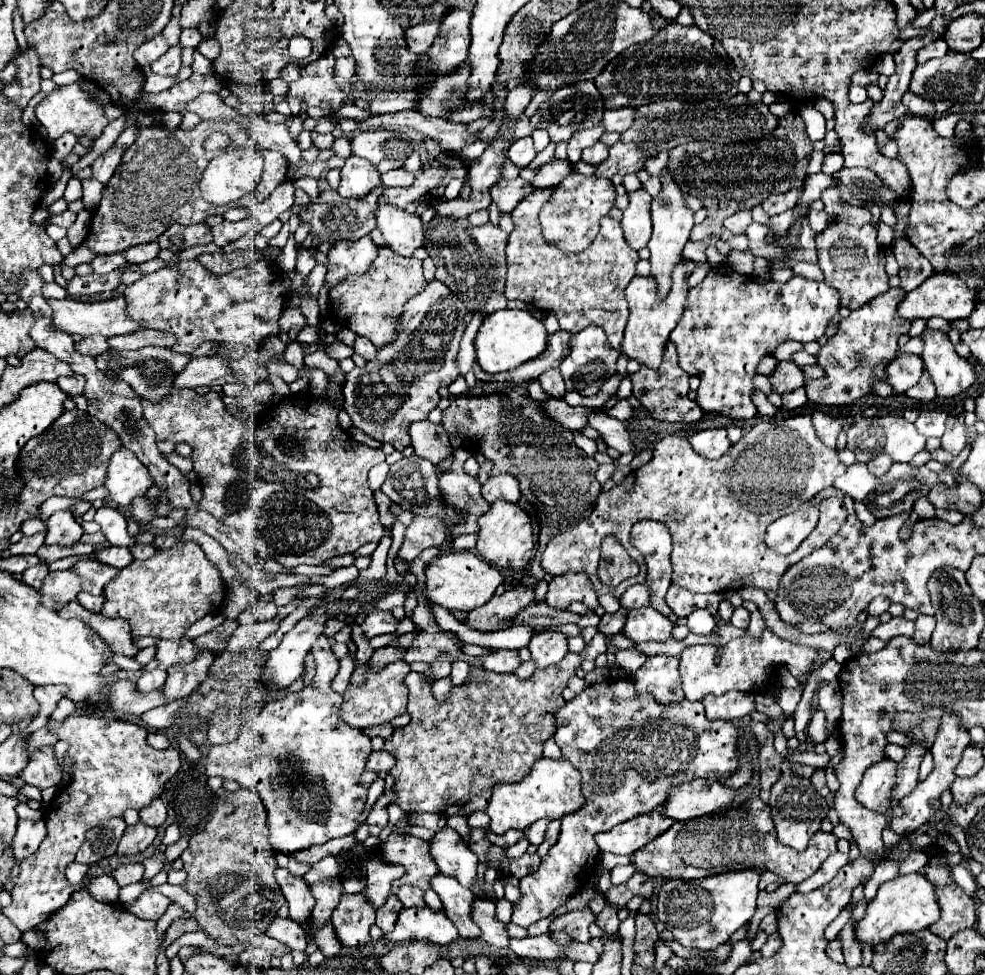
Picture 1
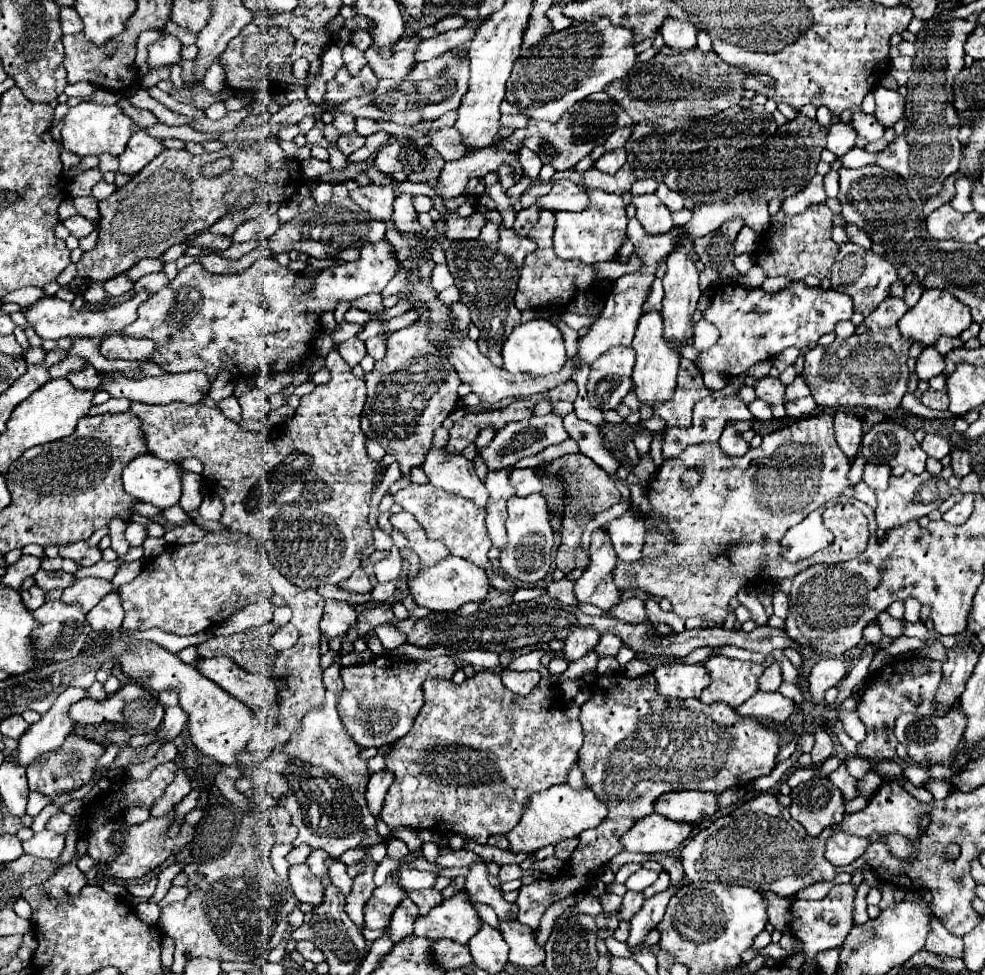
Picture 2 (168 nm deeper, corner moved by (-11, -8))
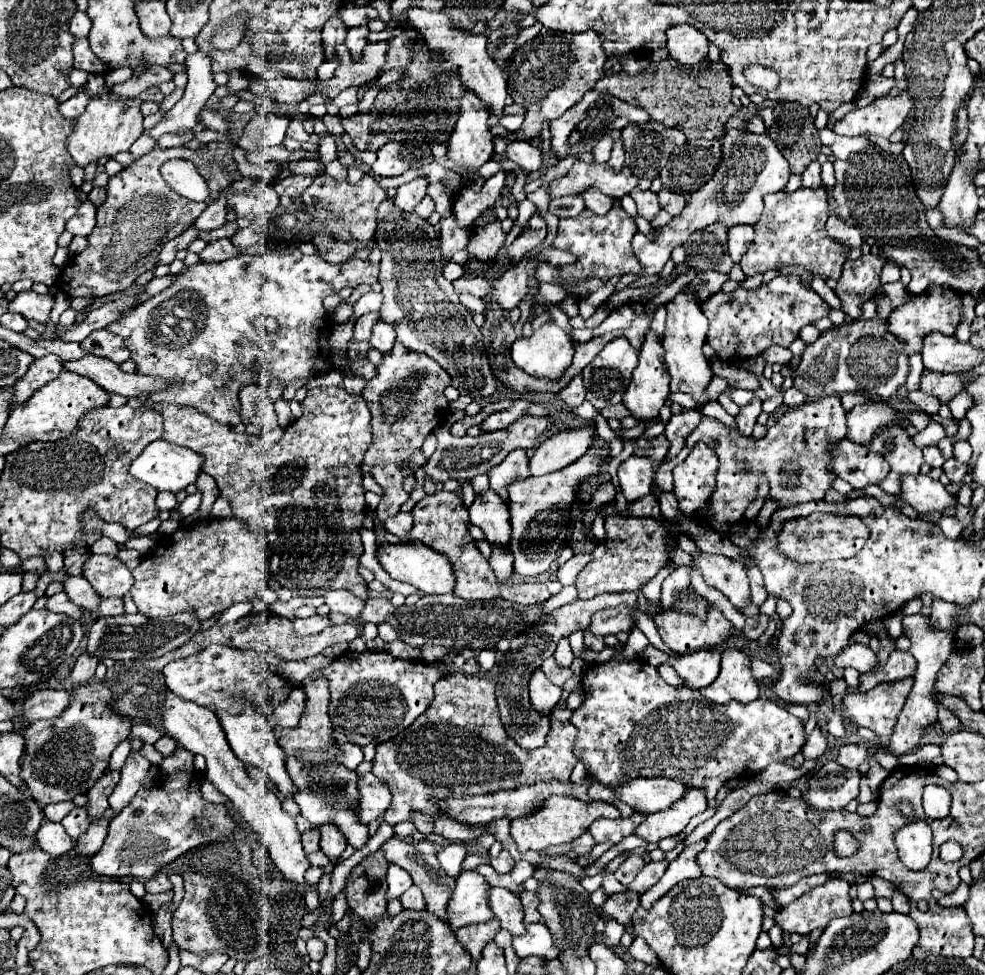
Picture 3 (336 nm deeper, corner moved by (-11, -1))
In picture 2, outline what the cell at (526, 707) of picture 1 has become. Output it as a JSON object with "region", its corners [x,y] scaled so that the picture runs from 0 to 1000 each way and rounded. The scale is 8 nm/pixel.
{"region":[[[486,688],[480,696],[474,696],[470,703],[462,703],[456,696],[434,696],[429,701],[429,713],[431,713],[431,723],[425,729],[419,748],[411,756],[407,756],[399,764],[399,768],[391,774],[391,789],[401,793],[401,801],[391,815],[391,826],[389,826],[389,832],[387,832],[387,838],[389,838],[389,842],[393,844],[395,850],[401,850],[401,848],[409,846],[409,848],[419,848],[421,852],[436,850],[440,854],[444,854],[444,852],[448,852],[448,854],[468,854],[468,856],[474,856],[480,863],[490,867],[490,865],[494,865],[496,856],[515,854],[525,846],[525,842],[529,838],[529,832],[531,832],[531,826],[535,824],[539,813],[551,811],[551,809],[557,809],[559,805],[576,801],[576,791],[586,781],[586,770],[590,768],[592,754],[590,754],[588,737],[578,737],[576,731],[572,729],[572,717],[570,717],[570,713],[565,709],[565,703],[559,694],[549,694],[549,701],[537,713],[525,713],[525,711],[517,709],[515,705],[511,705],[507,690]]]}

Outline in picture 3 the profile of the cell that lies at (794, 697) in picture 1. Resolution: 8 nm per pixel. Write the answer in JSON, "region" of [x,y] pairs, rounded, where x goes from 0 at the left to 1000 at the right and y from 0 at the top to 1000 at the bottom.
{"region":[[[862,661],[852,673],[848,673],[848,687],[856,687],[860,683],[870,685],[872,689],[884,689],[892,681],[890,671],[878,661]]]}

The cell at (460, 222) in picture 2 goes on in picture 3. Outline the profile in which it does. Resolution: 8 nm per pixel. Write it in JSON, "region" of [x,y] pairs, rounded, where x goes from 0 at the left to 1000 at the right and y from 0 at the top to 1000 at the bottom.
{"region":[[[456,222],[456,224],[450,224],[448,226],[448,258],[450,258],[450,267],[456,269],[458,263],[464,258],[464,256],[470,256],[474,254],[474,248],[476,248],[476,238],[472,234],[466,234],[462,230],[462,224]]]}

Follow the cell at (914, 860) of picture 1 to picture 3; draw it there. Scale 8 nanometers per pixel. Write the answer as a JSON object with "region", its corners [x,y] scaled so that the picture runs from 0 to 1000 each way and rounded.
{"region":[[[909,913],[905,925],[907,925],[907,933],[909,935],[913,935],[913,937],[921,937],[923,935],[923,925],[921,925],[921,919],[917,915]]]}

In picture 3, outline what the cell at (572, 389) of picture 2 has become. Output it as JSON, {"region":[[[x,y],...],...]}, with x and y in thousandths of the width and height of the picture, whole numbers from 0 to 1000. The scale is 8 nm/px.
{"region":[[[584,386],[584,388],[578,392],[578,396],[568,402],[568,406],[570,406],[570,410],[572,410],[578,418],[588,416],[588,414],[594,410],[594,396],[592,396],[590,386]]]}

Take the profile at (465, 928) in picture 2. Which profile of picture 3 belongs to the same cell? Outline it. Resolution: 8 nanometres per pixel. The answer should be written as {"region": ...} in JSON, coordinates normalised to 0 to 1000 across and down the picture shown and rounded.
{"region":[[[470,892],[464,901],[462,915],[456,923],[456,950],[460,954],[472,948],[501,944],[496,931],[496,905],[482,892]]]}

